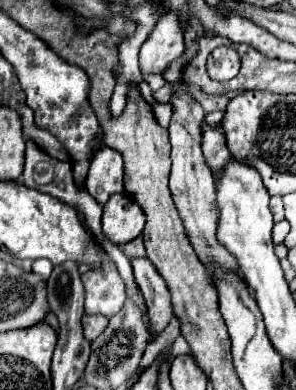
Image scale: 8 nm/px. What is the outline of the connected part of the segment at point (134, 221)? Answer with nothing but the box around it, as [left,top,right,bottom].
[103,194,145,244]

